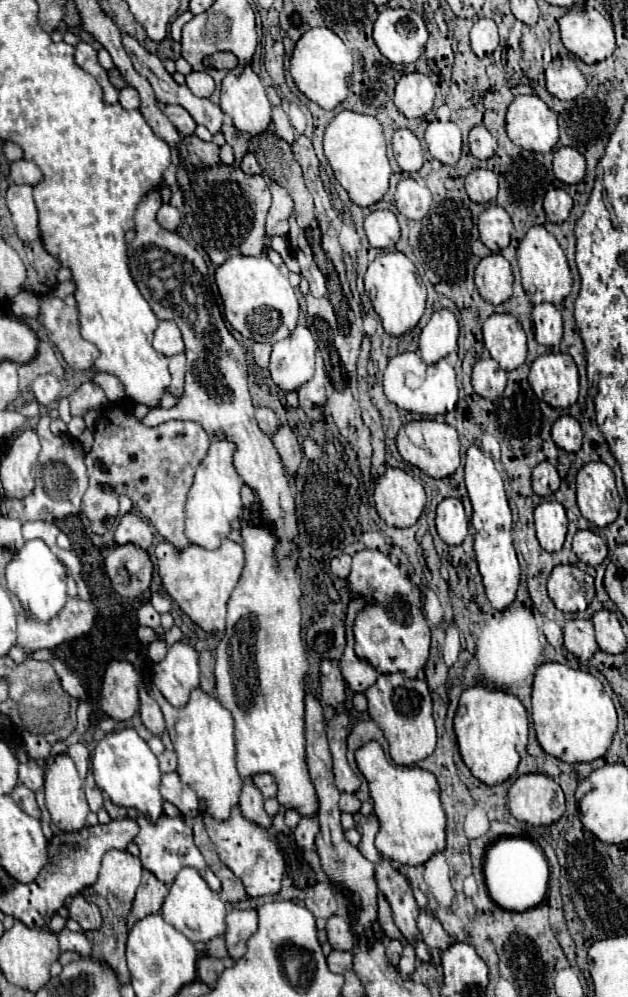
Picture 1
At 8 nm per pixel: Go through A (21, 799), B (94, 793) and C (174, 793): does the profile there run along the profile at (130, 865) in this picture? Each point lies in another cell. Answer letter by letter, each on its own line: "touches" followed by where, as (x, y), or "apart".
A: apart
B: apart
C: apart

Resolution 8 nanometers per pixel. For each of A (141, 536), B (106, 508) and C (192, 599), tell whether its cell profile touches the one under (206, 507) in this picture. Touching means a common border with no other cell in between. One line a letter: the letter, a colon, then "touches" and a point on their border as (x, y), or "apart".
A: apart
B: touches (189, 491)
C: touches (208, 548)

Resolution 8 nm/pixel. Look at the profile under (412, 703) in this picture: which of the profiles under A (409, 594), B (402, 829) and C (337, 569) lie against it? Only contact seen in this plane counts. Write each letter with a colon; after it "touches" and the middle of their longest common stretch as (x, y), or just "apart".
A: touches (400, 672)
B: touches (402, 764)
C: apart

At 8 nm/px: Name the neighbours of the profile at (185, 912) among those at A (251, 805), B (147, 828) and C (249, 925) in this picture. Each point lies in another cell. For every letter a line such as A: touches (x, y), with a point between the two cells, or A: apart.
A: apart
B: touches (199, 874)
C: touches (225, 922)

